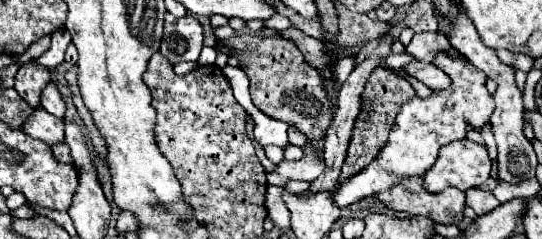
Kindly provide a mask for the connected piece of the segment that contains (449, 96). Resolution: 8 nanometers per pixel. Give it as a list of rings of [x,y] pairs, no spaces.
[[[443,52],[437,54],[433,64],[451,78],[453,88],[443,92],[433,92],[433,96],[425,100],[413,98],[405,102],[391,128],[391,134],[389,134],[391,142],[381,150],[381,154],[369,166],[363,168],[363,172],[343,180],[337,186],[337,190],[333,192],[333,204],[337,204],[339,208],[345,208],[367,196],[377,196],[377,192],[385,192],[405,178],[423,176],[429,170],[429,166],[437,160],[437,152],[441,146],[465,138],[467,124],[481,130],[481,126],[489,122],[495,102],[485,88],[487,76],[481,70],[463,64],[461,60],[449,58]]]

